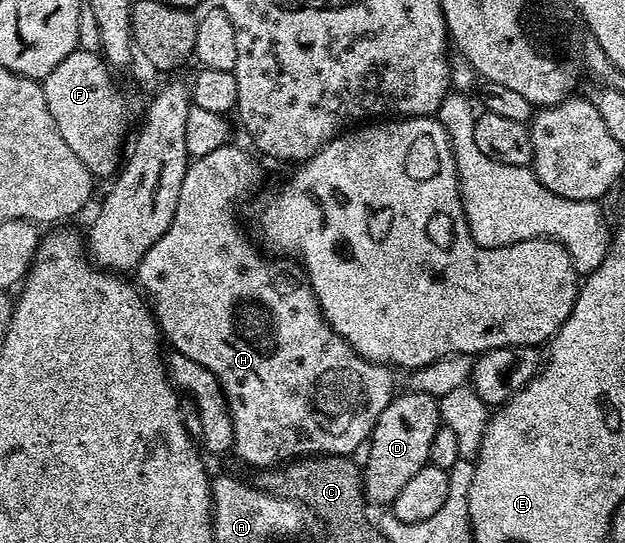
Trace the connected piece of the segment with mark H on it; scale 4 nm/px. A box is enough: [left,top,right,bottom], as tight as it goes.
[134,144,395,468]

